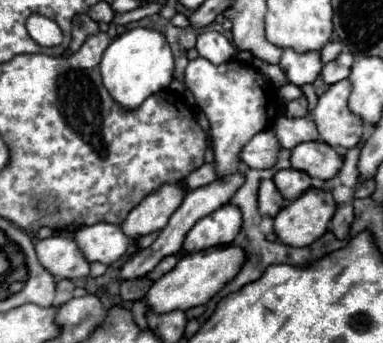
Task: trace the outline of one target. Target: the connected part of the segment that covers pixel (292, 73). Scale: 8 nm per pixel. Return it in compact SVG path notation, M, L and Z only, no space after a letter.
M283 50L279 66L295 86L313 84L323 68L319 54L295 54L293 50Z

